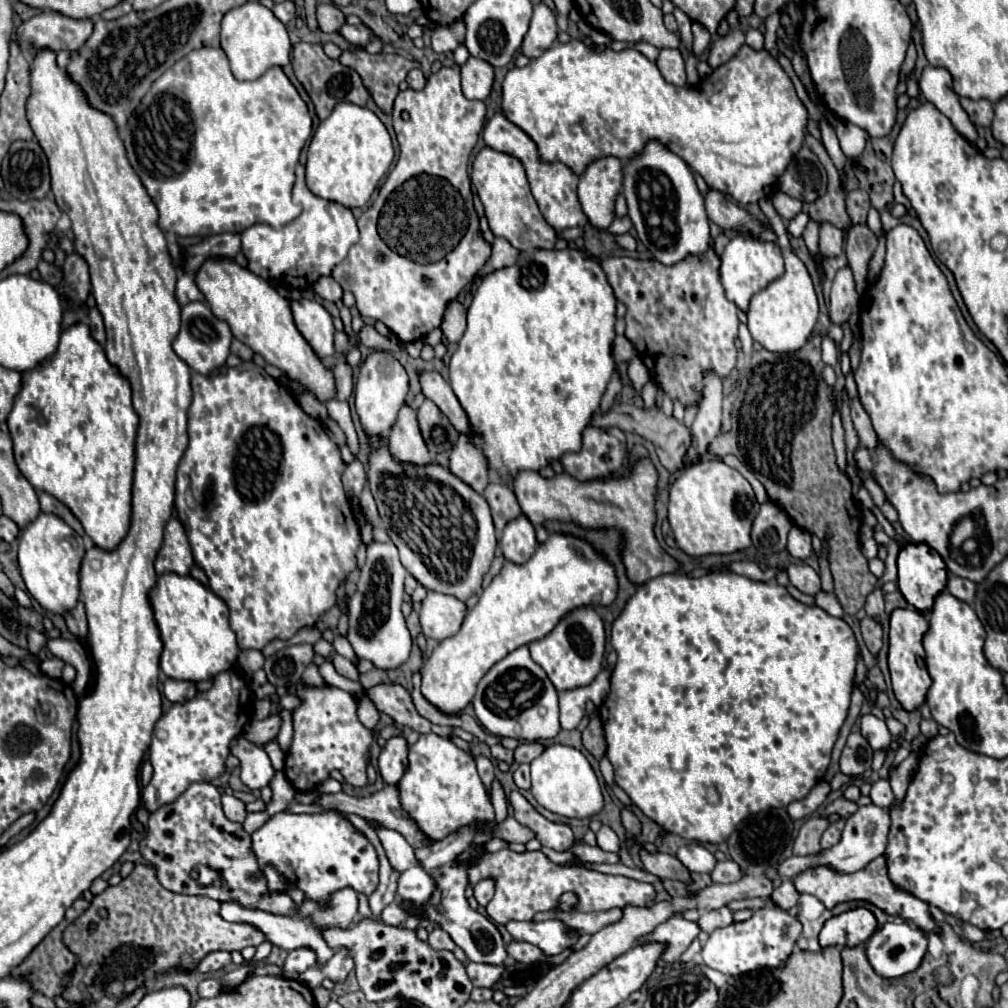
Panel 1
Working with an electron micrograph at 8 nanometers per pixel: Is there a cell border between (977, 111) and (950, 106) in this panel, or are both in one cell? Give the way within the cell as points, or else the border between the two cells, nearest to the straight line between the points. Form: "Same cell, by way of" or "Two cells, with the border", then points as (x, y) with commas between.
Two cells, with the border (960, 97), (959, 102), (961, 103), (963, 110), (965, 110), (967, 116), (969, 117), (969, 120), (976, 127)

